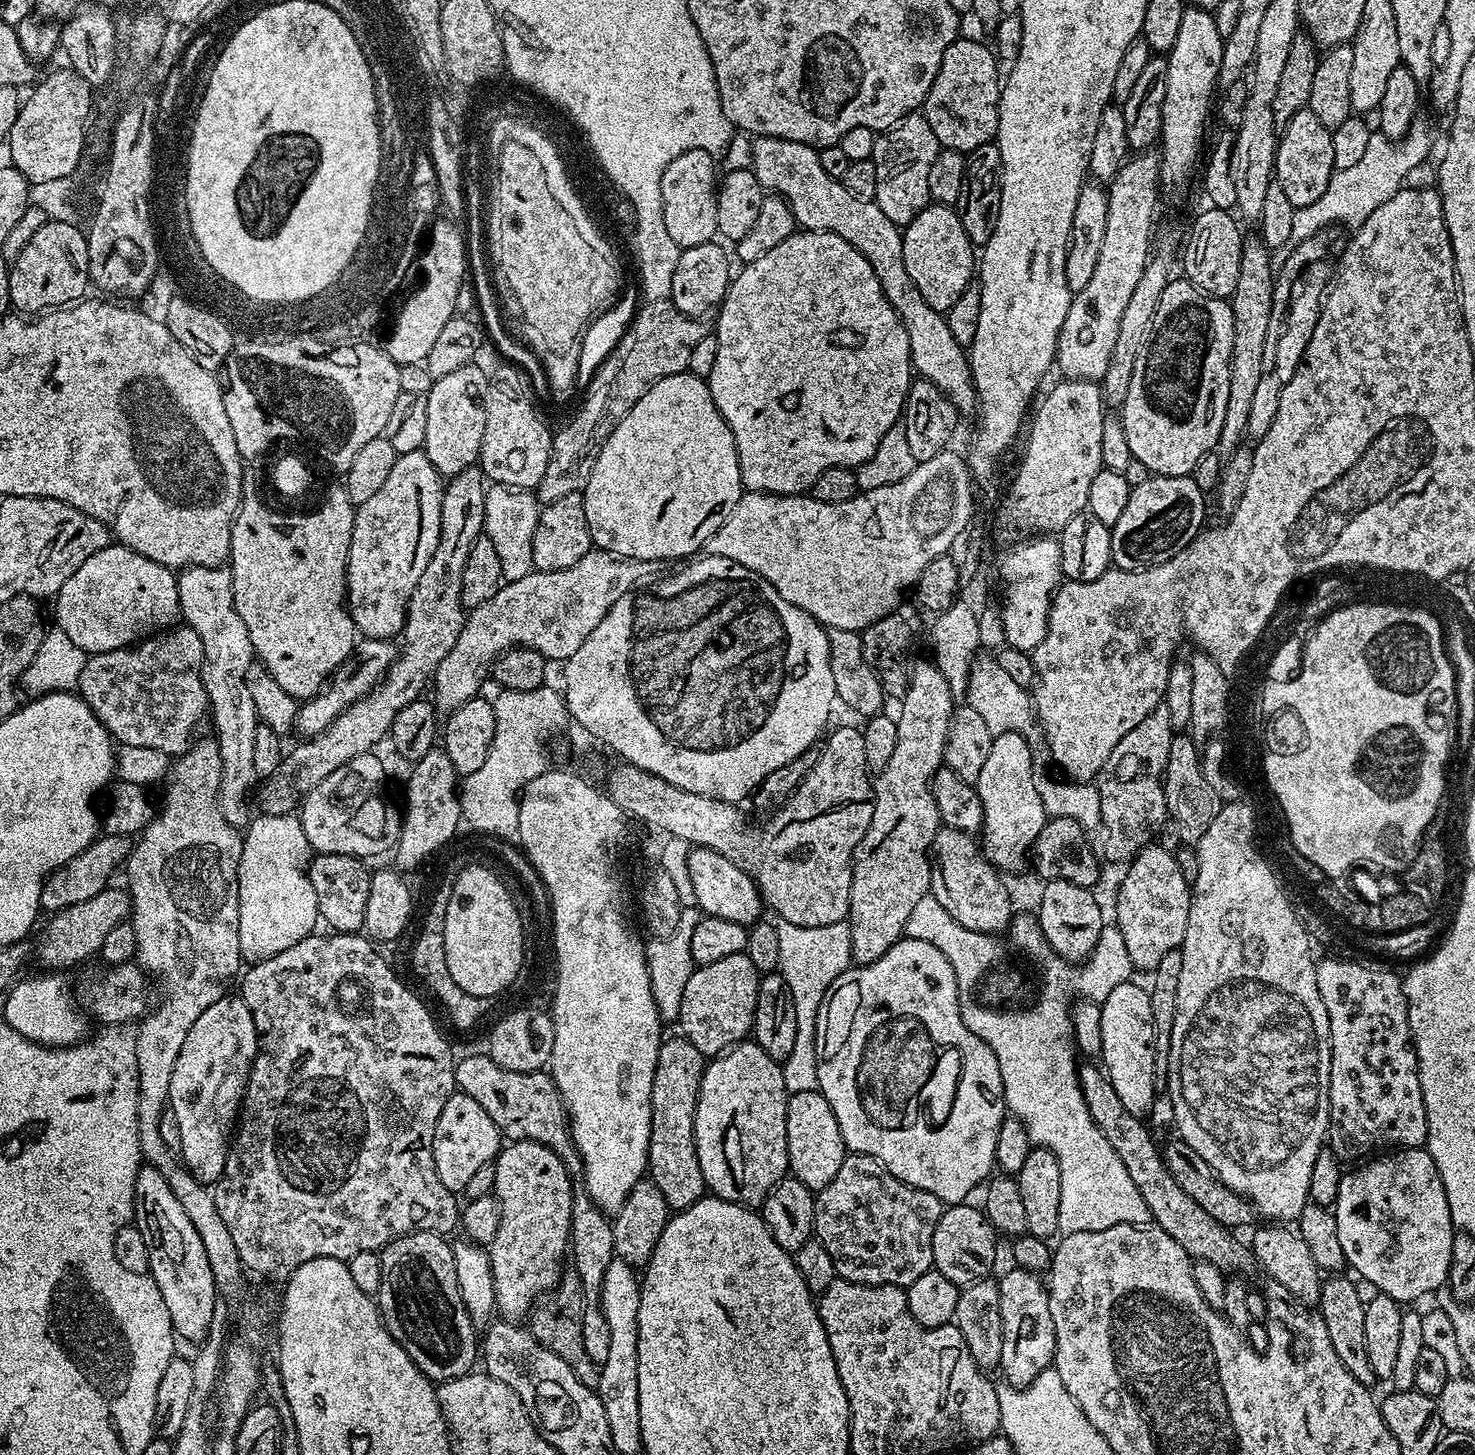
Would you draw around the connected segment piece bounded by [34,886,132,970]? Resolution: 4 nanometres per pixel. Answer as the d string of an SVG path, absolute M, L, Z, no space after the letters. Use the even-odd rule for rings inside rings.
M109 886L102 889L94 898L86 902L78 902L69 908L63 908L51 917L52 920L44 928L40 936L40 945L34 948L35 955L40 955L41 969L64 970L72 968L83 960L88 960L92 955L99 953L108 942L110 930L121 927L131 917L132 898L123 887Z

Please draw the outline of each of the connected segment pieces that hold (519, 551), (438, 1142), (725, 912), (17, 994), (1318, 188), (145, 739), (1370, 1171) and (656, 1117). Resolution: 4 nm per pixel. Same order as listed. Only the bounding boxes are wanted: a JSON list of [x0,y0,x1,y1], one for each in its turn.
[[483,483,541,581],[432,1091,502,1194],[688,847,766,926],[2,974,89,1048],[1274,108,1336,208],[78,626,209,758],[1334,1147,1454,1302],[646,1039,706,1210]]

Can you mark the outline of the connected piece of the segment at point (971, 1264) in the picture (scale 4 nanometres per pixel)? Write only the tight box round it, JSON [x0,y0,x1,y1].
[932,1202,996,1286]

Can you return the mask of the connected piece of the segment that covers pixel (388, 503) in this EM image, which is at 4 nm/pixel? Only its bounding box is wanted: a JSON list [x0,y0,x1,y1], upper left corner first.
[346,450,445,640]

